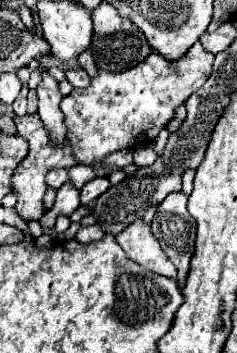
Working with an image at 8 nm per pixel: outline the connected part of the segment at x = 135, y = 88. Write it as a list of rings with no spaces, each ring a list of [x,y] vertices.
[[[195,42],[189,52],[175,62],[151,52],[133,68],[123,72],[99,70],[87,88],[73,88],[73,92],[61,100],[61,112],[77,160],[81,160],[81,164],[93,164],[107,154],[135,150],[145,142],[155,140],[175,116],[177,106],[207,82],[213,58],[215,56],[209,54],[201,42]]]

